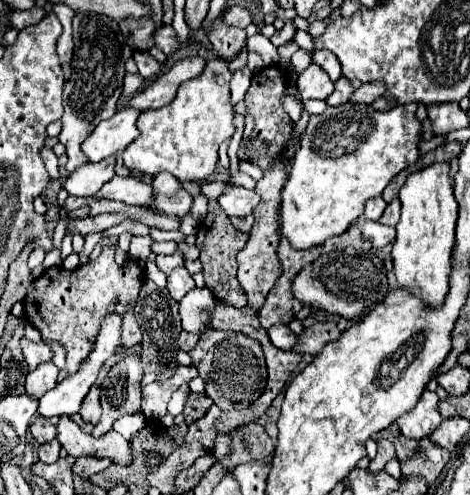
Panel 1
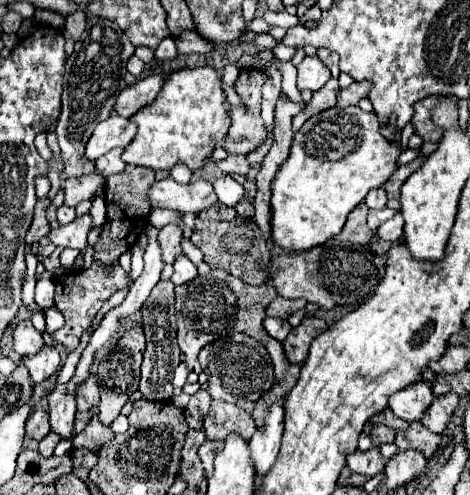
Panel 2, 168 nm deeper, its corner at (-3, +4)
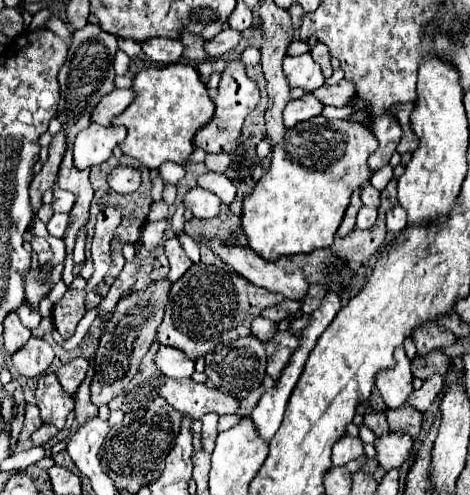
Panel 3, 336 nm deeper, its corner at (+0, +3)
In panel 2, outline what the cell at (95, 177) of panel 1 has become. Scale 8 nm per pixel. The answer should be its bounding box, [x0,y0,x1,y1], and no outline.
[62,171,106,207]

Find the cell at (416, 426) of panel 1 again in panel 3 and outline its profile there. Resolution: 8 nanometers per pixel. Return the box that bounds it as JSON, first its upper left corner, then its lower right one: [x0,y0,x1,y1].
[375,348,413,408]

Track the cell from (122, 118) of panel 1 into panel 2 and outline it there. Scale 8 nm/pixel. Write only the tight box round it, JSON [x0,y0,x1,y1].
[86,113,138,161]

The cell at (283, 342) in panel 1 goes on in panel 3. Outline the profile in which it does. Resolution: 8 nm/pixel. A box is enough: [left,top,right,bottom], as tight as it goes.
[251,316,277,342]

